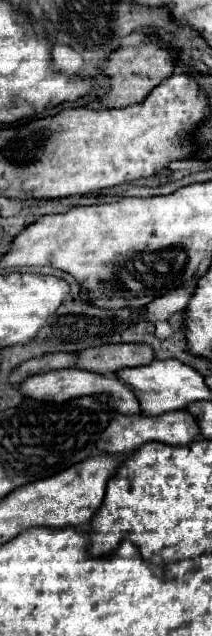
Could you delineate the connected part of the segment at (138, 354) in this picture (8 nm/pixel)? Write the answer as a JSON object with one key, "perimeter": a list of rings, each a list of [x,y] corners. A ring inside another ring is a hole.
{"perimeter":[[[105,344],[79,352],[75,366],[99,374],[115,374],[123,368],[147,366],[153,360],[155,352],[149,344]]]}

